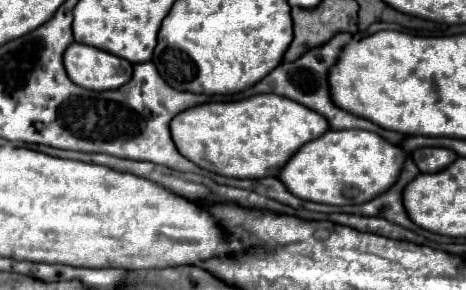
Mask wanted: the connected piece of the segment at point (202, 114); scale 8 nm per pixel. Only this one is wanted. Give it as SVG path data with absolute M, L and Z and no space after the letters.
M257 94L241 102L229 102L229 104L201 104L191 110L185 110L183 114L177 114L171 120L171 134L177 144L177 150L187 156L197 166L221 174L221 176L233 176L233 178L265 178L265 176L279 176L283 166L289 162L289 158L307 142L323 136L329 130L327 120L323 116L303 108L301 104L295 104L295 100L287 100L285 96L277 94Z

